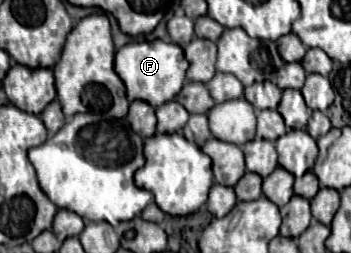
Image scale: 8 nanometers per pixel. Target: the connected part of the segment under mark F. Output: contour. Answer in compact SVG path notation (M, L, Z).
M132 42L122 46L116 52L114 58L114 68L118 76L122 76L122 82L126 84L130 102L142 100L150 106L162 106L164 102L170 102L176 98L176 94L182 90L186 70L188 70L188 60L184 58L184 52L178 44L172 42Z

